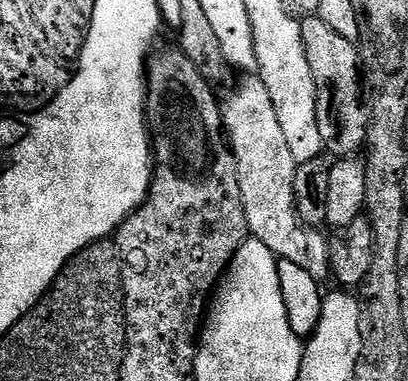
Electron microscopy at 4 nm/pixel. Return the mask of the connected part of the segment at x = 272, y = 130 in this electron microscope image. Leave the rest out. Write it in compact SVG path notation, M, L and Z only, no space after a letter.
M247 77L223 107L223 125L239 170L241 201L245 205L247 230L257 241L269 245L275 258L305 269L309 277L323 281L331 275L332 244L322 230L309 227L298 215L294 197L297 152L289 149L285 132L273 109L273 97L258 77Z

